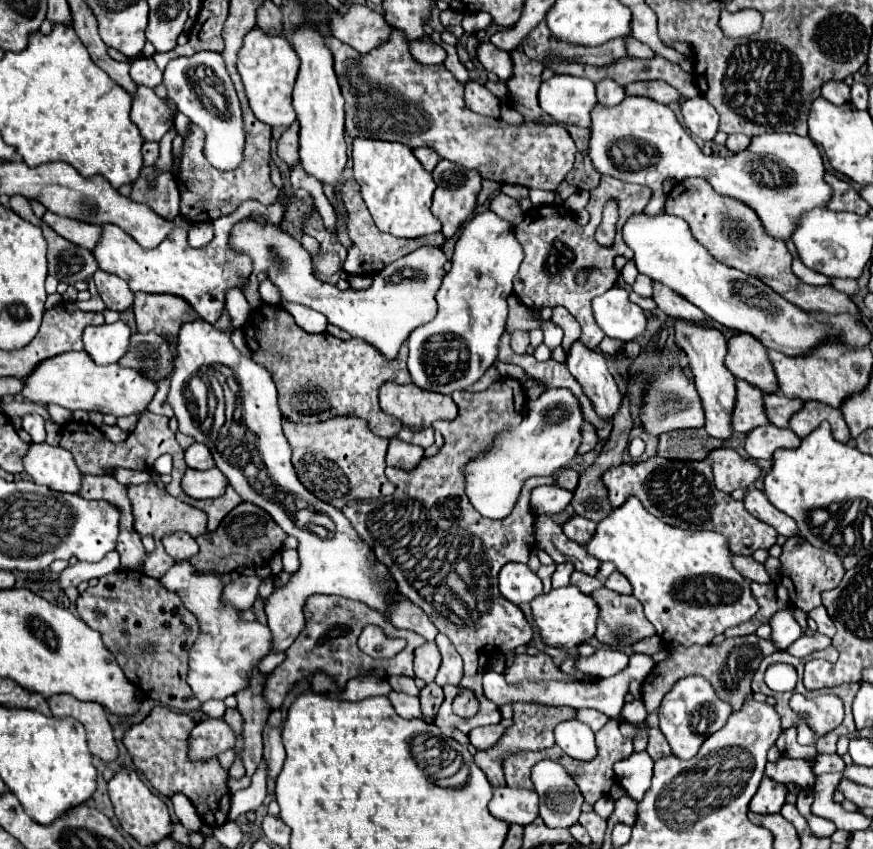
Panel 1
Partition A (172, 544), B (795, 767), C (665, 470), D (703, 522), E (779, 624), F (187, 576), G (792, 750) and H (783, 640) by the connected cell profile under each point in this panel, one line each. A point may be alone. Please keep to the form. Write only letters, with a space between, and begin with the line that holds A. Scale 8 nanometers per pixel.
A
B
C D
E H
F
G

